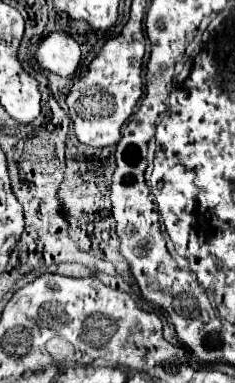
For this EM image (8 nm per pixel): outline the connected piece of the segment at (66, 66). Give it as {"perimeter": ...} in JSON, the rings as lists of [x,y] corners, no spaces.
{"perimeter":[[[53,33],[37,45],[33,59],[45,71],[73,77],[81,63],[81,49],[69,35]]]}

